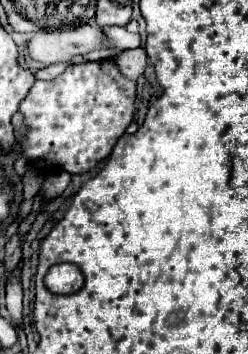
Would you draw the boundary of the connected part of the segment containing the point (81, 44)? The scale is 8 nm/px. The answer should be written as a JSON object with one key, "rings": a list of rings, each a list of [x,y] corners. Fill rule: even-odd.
{"rings":[[[84,23],[76,29],[54,29],[38,31],[28,43],[28,55],[42,65],[52,65],[68,61],[74,55],[86,55],[98,49],[106,41],[106,35],[100,27]]]}

